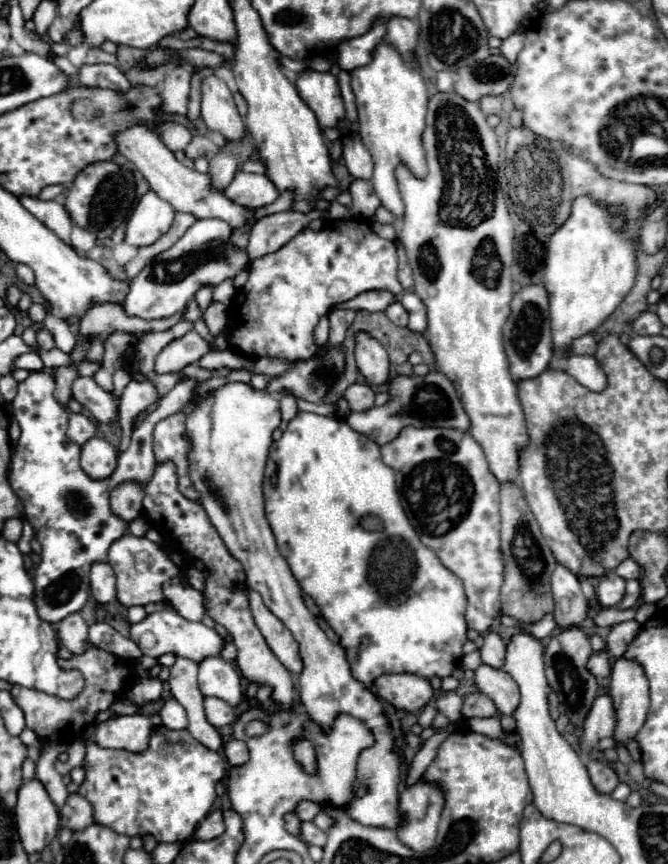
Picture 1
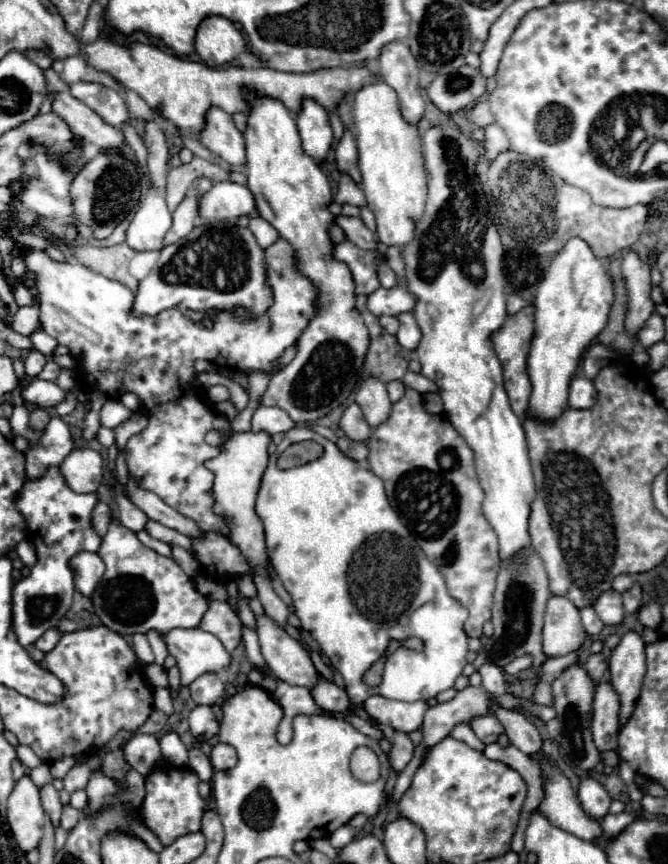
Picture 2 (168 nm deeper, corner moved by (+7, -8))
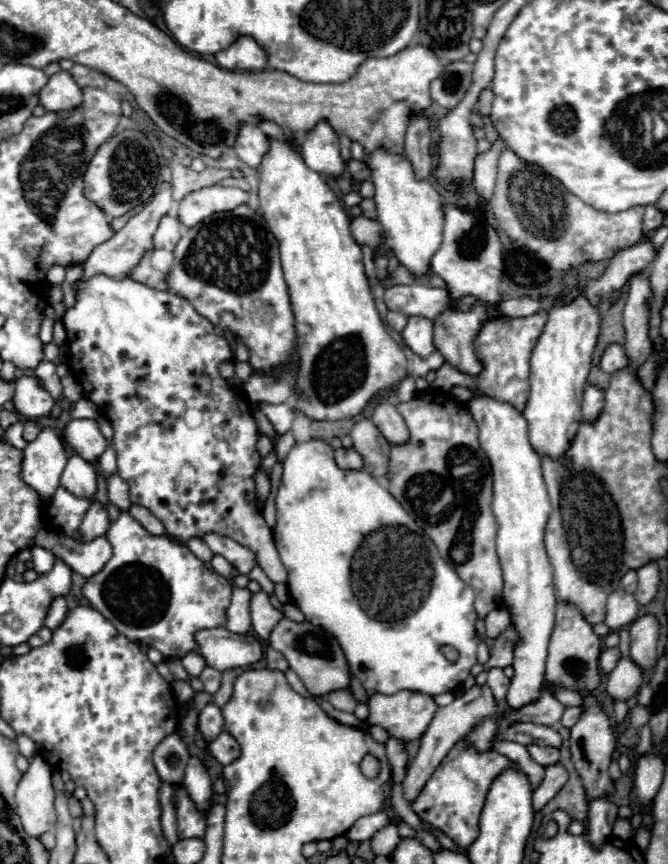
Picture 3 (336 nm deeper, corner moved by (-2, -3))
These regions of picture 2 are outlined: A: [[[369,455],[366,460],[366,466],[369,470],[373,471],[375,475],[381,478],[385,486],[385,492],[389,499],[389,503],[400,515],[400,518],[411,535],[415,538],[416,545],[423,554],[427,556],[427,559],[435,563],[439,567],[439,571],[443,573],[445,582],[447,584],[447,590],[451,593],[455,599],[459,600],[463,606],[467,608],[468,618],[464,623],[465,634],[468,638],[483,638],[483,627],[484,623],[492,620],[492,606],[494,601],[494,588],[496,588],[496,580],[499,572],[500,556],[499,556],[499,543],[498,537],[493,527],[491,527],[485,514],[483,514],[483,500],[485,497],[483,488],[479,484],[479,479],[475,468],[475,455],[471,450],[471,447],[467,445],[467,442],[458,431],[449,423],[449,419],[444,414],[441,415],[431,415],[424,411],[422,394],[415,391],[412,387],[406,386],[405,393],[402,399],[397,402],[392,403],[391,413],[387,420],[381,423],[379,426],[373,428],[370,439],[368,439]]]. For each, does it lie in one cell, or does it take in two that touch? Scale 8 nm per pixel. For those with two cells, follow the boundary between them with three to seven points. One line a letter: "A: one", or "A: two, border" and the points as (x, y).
A: one

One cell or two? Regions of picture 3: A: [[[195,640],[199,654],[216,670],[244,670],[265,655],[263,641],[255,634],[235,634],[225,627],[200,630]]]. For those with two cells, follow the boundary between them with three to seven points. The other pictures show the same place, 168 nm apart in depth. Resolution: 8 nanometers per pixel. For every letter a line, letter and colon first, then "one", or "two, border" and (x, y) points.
A: one

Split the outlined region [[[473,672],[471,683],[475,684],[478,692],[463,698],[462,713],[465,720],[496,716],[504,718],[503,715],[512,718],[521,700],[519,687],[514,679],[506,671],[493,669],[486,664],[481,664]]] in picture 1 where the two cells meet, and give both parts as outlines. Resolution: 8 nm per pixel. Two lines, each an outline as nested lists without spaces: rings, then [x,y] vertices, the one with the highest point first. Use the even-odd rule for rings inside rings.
[[[481,664],[473,672],[471,683],[475,684],[478,692],[484,693],[493,701],[500,717],[504,718],[503,715],[508,715],[508,718],[512,718],[521,700],[519,687],[514,679],[511,679],[506,671],[493,669],[486,664]]]
[[[474,692],[463,698],[462,713],[465,720],[500,716],[493,701],[481,692]]]

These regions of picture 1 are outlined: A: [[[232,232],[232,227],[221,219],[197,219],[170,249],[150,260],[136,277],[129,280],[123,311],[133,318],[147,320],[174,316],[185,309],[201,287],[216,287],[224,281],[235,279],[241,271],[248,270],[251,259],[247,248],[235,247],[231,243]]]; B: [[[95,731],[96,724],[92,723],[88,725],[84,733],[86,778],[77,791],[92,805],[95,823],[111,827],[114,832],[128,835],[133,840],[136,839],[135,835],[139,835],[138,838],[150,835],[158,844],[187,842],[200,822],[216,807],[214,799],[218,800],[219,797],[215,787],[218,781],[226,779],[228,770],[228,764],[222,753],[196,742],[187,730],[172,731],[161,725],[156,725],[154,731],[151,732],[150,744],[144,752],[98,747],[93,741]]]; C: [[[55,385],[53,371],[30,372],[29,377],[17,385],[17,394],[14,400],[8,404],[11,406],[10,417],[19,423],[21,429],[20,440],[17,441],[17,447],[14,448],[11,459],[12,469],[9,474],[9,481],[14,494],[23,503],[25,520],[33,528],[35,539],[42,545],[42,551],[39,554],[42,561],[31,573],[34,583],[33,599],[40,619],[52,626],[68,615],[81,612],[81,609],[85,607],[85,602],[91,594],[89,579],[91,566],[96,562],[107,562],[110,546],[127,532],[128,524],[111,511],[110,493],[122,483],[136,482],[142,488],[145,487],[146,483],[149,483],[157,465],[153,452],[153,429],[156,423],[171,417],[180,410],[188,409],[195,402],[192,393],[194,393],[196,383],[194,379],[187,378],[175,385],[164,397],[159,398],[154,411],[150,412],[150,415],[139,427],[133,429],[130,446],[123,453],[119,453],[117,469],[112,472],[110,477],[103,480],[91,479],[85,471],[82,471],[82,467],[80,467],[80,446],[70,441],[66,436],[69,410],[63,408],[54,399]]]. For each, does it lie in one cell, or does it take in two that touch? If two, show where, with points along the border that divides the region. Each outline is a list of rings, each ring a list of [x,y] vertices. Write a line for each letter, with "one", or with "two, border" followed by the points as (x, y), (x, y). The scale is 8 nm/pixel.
A: one
B: one
C: one

